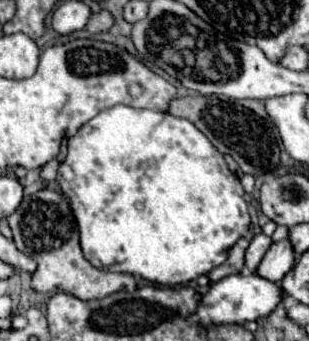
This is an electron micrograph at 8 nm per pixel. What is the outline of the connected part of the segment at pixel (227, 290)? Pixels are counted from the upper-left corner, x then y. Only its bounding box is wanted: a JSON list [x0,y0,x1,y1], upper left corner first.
[191,273,283,325]

